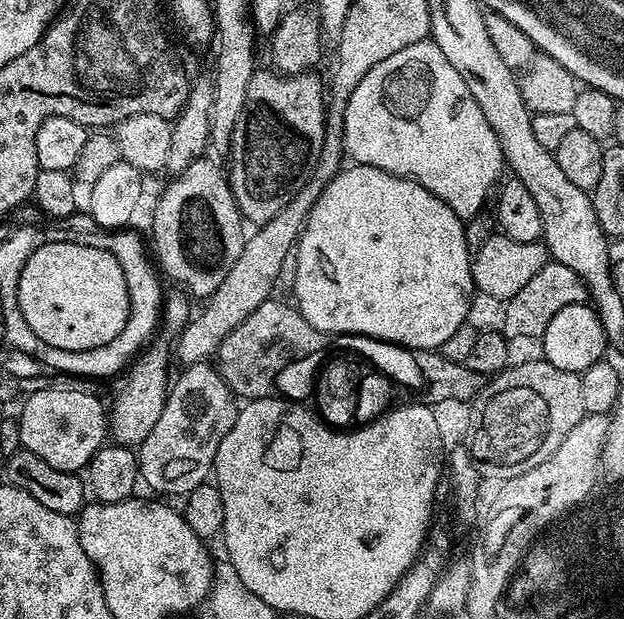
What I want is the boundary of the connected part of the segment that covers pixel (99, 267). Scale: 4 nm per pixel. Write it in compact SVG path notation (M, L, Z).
M47 241L38 246L22 266L20 276L16 279L16 292L22 317L26 318L30 330L42 341L60 350L82 351L106 346L112 338L123 332L131 309L125 275L122 274L118 258L101 248L70 241Z

